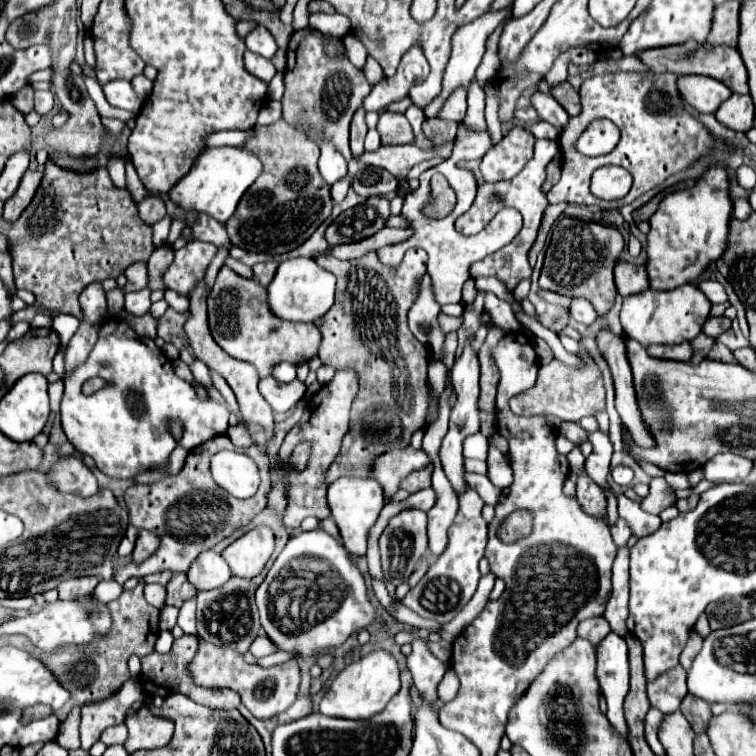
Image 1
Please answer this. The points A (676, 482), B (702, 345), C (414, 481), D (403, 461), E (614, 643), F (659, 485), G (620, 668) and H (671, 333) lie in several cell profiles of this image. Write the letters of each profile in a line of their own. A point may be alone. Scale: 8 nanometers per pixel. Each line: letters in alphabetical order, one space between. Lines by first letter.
A
B
C
D
E G
F
H

